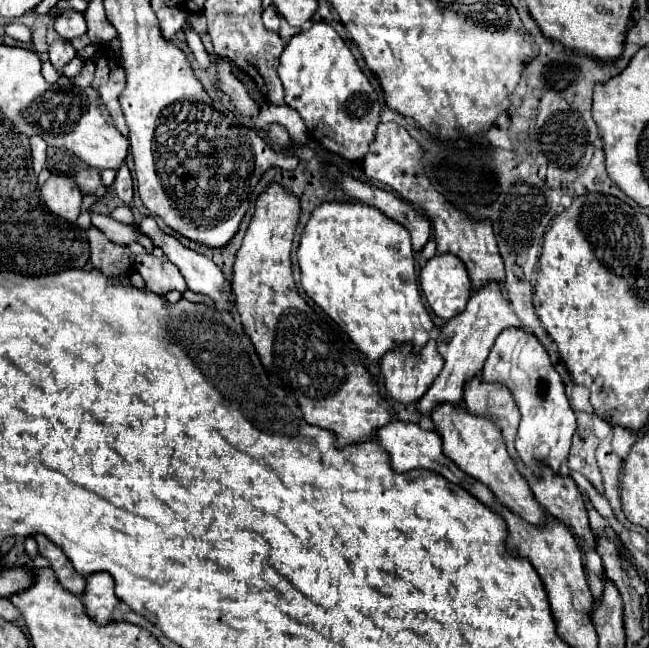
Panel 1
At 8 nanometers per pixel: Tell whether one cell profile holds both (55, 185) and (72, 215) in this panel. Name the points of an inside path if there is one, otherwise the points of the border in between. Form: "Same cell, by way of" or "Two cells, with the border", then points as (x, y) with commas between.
Same cell, by way of (70, 198)

